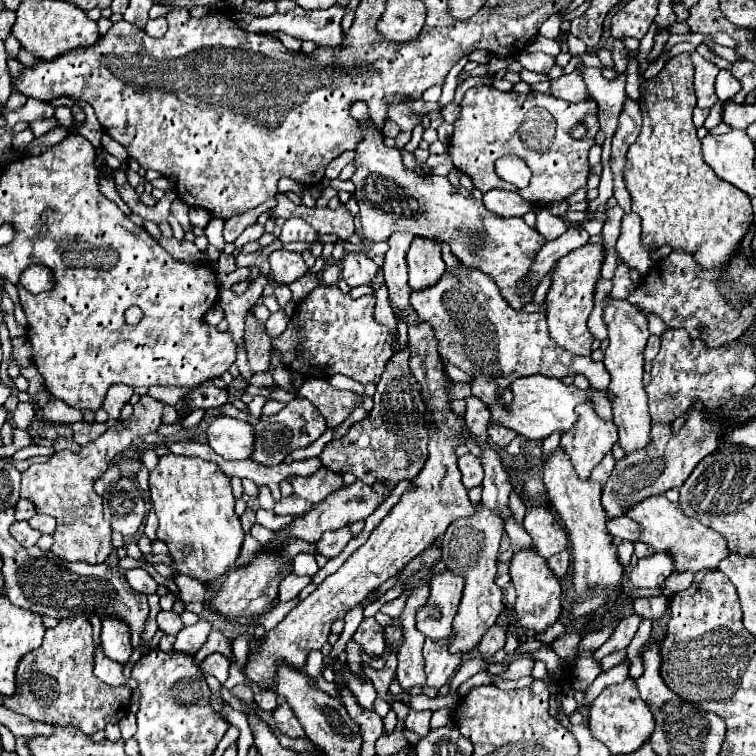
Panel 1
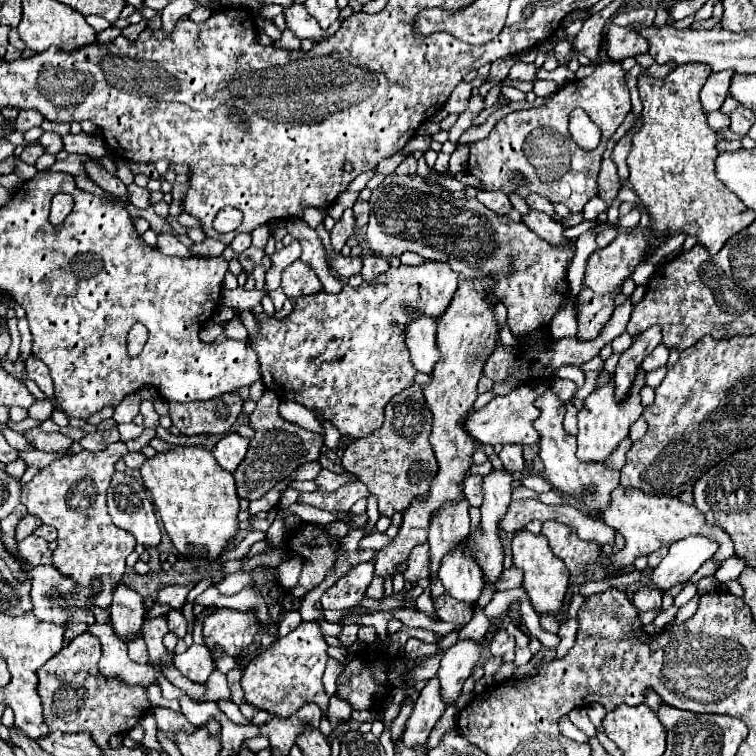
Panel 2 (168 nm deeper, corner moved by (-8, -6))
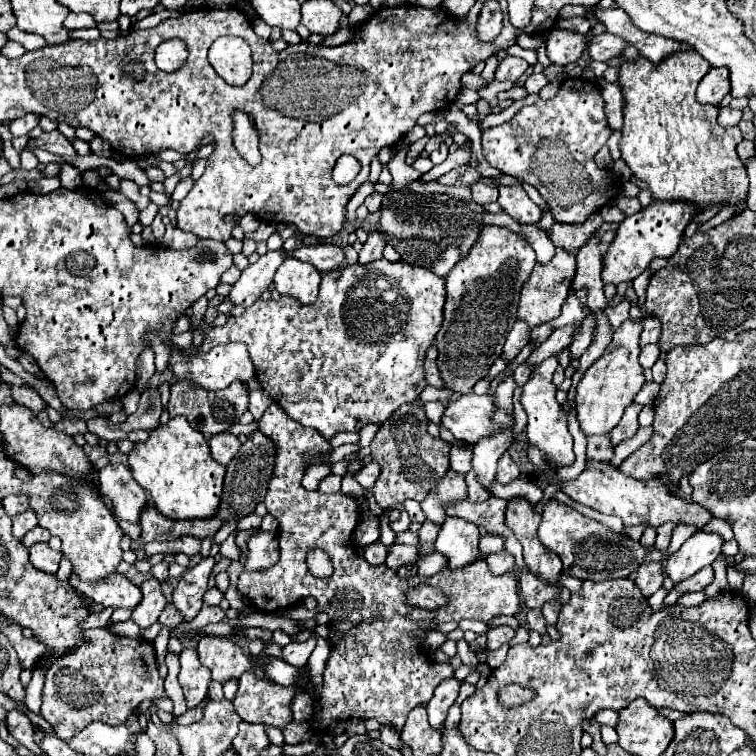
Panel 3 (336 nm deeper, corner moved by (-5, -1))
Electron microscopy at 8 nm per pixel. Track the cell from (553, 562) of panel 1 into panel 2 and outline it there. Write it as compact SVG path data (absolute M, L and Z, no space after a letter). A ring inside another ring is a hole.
M617 486L617 488L611 492L611 504L601 512L601 516L603 516L605 524L609 524L611 528L617 528L617 532L623 534L623 538L627 540L627 546L625 546L619 554L615 554L611 560L607 558L607 560L605 560L605 566L607 566L607 562L609 562L613 568L627 566L627 564L631 564L637 556L651 554L651 548L659 548L661 544L673 544L673 542L677 542L677 540L681 540L681 538L687 538L687 536L691 536L691 534L707 536L707 538L719 542L719 550L717 550L717 554L715 554L715 560L719 560L719 562L727 560L727 558L731 558L731 556L735 554L734 544L731 542L729 534L727 534L723 528L719 528L719 526L707 524L705 516L703 516L695 506L683 504L679 498L669 498L669 496L649 496L649 494L643 494L643 492L637 490L637 488Z

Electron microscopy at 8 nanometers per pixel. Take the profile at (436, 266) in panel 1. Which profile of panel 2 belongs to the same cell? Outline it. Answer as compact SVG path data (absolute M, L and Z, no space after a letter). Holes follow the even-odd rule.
M425 262L421 266L389 268L371 284L363 282L359 288L343 286L339 294L319 292L313 296L301 296L295 300L293 312L285 320L277 320L265 312L255 316L259 324L257 336L249 338L251 348L259 356L261 378L267 390L275 392L279 400L293 400L309 408L319 420L329 420L343 436L363 438L373 434L383 424L383 410L389 400L409 388L417 370L407 360L405 328L411 322L411 314L385 314L405 312L411 308L417 316L439 318L457 290L459 276L443 262Z

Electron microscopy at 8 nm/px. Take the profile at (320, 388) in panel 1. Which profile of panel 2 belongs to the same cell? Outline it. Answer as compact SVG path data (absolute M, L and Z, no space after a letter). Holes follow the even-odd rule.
M331 449L319 457L319 462L323 468L326 468L336 474L341 474L343 473L344 468L341 464L341 461L337 460L338 457L336 455L336 452Z

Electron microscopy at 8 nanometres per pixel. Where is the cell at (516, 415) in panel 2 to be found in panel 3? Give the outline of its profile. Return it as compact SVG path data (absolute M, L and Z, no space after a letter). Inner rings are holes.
M468 393L452 401L442 415L442 423L452 431L456 439L476 443L482 437L490 437L504 429L502 423L494 421L494 397L490 393L476 395Z

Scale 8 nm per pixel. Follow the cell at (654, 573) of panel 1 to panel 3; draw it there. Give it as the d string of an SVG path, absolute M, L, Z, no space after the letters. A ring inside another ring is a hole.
M696 531L686 543L672 555L668 555L664 571L674 581L680 583L688 577L692 577L696 571L700 571L706 565L712 565L712 561L720 555L724 539L716 533Z

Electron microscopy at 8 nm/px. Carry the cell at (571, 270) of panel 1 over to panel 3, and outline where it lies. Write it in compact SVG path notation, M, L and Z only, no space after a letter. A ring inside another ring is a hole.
M650 203L636 215L626 217L616 229L616 237L602 259L602 283L618 285L622 281L632 281L650 265L654 257L674 255L682 241L684 229L696 211L698 209L690 207L690 203Z

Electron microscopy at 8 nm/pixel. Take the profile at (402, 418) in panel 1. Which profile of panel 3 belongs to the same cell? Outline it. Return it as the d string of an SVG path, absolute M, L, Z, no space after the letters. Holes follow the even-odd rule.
M418 399L404 403L402 407L396 409L390 419L386 419L376 437L370 443L370 455L372 459L380 465L380 475L372 487L376 503L386 509L386 507L396 507L406 499L416 499L422 501L430 489L446 475L450 469L450 459L448 451L450 445L444 443L442 439L430 437L428 429L428 417L424 413L424 405Z

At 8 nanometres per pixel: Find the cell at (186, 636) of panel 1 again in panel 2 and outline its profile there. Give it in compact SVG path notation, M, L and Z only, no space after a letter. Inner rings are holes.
M191 644L185 654L177 654L175 662L177 670L189 678L191 682L207 682L209 674L215 670L211 654L205 650L203 644Z

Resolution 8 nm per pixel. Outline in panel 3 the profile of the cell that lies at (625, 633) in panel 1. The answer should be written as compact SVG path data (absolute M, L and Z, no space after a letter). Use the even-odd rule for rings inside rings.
M686 593L686 595L682 595L676 601L676 605L680 605L680 607L694 607L694 605L700 605L702 601L706 601L704 593Z

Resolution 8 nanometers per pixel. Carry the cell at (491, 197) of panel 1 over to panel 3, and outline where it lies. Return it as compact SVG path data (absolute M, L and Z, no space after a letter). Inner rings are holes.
M474 183L472 185L472 199L480 205L486 205L486 203L492 203L498 199L498 189L496 187L488 187L484 183Z

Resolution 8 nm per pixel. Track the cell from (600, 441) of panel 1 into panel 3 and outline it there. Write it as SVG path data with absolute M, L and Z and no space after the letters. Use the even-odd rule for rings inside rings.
M628 319L620 329L614 331L614 339L608 345L606 353L594 361L594 365L584 373L582 381L576 389L576 411L580 429L586 435L608 435L622 419L624 409L634 401L636 393L644 385L644 369L638 363L640 353L640 331L642 325L638 321Z

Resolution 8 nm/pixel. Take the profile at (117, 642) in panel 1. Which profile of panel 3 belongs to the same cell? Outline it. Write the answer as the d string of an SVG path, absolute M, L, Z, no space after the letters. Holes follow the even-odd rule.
M114 573L108 575L106 579L100 579L98 583L78 583L78 579L74 579L74 575L70 577L70 585L76 587L82 595L86 595L88 599L92 599L94 603L100 603L104 607L112 607L112 609L136 609L140 599L142 599L142 591L130 583L122 573Z

